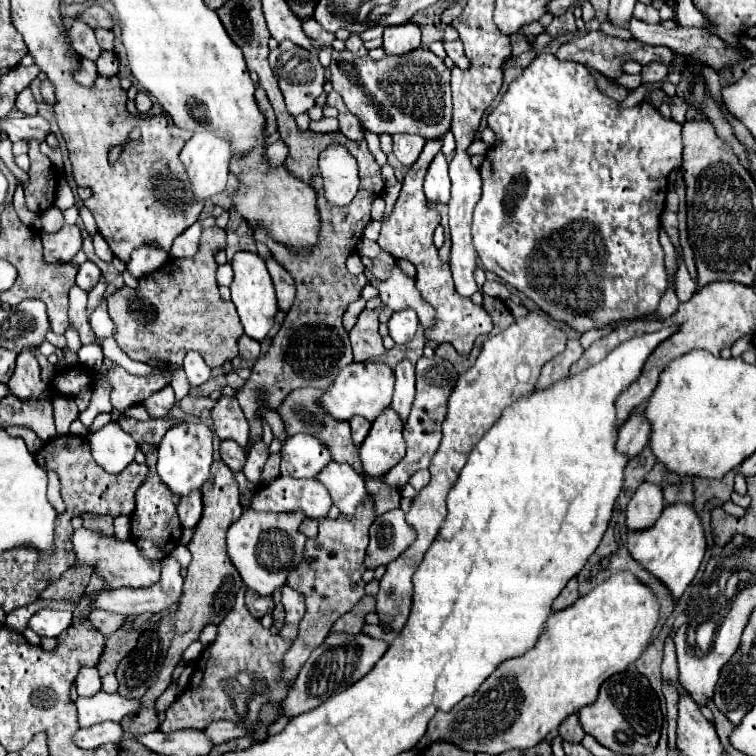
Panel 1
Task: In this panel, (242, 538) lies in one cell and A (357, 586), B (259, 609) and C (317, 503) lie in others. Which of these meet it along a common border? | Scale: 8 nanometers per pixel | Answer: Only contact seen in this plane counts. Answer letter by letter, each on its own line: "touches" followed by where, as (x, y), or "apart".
A: touches (300, 562)
B: touches (257, 592)
C: touches (279, 512)

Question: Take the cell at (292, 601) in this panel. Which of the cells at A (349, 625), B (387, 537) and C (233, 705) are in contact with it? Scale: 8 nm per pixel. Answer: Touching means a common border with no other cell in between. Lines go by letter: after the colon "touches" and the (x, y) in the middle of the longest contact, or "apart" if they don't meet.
A: apart
B: apart
C: touches (284, 637)

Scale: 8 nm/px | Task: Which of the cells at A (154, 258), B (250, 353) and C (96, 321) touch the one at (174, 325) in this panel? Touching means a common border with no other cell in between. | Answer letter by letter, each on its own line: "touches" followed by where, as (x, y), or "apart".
A: touches (156, 270)
B: touches (237, 344)
C: touches (110, 318)

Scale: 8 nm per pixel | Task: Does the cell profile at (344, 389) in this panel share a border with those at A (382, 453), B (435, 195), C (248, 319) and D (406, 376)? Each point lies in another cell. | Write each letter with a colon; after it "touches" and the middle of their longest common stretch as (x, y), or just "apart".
A: touches (380, 413)
B: apart
C: apart
D: touches (393, 387)

